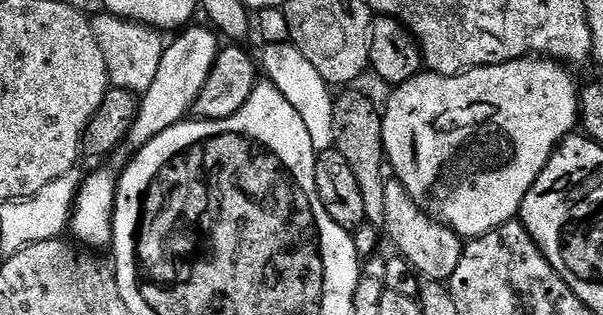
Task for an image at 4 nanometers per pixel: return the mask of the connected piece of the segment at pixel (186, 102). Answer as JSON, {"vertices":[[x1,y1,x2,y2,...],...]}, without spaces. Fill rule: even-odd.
{"vertices":[[163,48,160,69,156,71,156,79,152,79,152,87,141,94,138,106,138,117,132,123,129,144,141,147,149,143,160,131,168,131,168,127,179,125,187,120,194,108,194,100,204,87,208,75,214,66,216,53,210,49,170,49]]}

